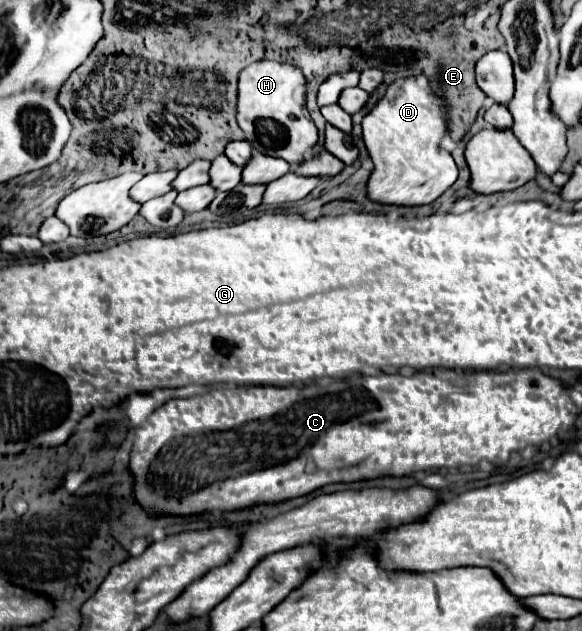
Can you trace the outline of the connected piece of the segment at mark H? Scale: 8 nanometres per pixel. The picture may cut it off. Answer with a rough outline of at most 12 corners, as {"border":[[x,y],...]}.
{"border":[[277,61],[239,75],[253,151],[305,161],[317,127],[305,77]]}

